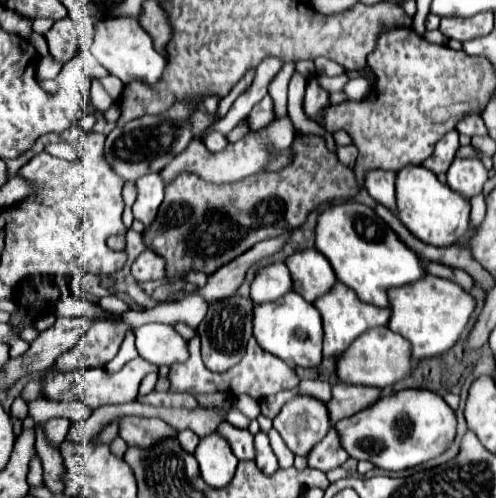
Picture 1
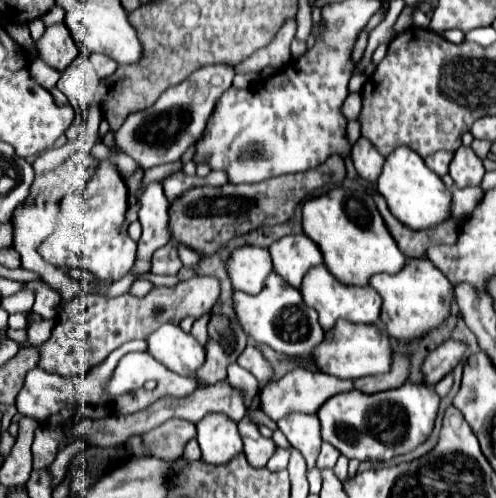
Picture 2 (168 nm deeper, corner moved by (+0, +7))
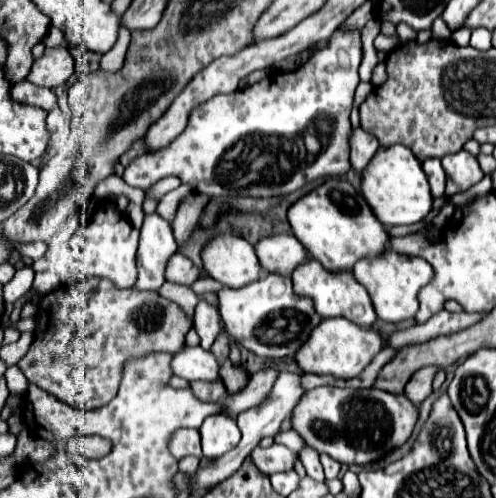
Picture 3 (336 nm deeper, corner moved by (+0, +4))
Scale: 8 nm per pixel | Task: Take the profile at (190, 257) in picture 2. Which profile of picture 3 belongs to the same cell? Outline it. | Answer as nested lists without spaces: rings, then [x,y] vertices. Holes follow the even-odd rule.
[[[193,191],[193,193],[189,193],[179,203],[179,207],[175,211],[175,219],[171,223],[173,225],[173,233],[175,233],[175,241],[177,241],[179,247],[183,247],[191,239],[191,235],[193,235],[193,231],[197,227],[199,215],[203,213],[203,207],[209,201],[211,201],[209,195],[203,195],[199,191]]]

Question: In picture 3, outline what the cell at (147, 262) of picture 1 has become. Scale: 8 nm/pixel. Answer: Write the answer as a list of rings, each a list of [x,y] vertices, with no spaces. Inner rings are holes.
[[[175,253],[165,269],[165,279],[171,283],[179,283],[179,285],[191,285],[193,281],[197,281],[199,277],[199,269],[181,253]]]

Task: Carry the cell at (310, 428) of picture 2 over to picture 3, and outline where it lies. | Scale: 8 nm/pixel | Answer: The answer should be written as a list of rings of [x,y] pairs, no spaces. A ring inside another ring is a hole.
[[[305,443],[303,449],[299,451],[299,457],[301,457],[303,467],[305,467],[305,471],[307,471],[309,477],[313,477],[315,481],[325,481],[325,477],[323,477],[323,467],[321,467],[321,463],[319,463],[319,453],[317,453],[313,447],[309,447],[309,445]]]

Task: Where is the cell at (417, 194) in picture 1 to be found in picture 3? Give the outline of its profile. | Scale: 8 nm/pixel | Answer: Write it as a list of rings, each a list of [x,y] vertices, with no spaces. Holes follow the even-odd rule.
[[[391,145],[375,153],[375,159],[371,159],[371,167],[363,171],[361,193],[375,211],[375,217],[379,217],[385,227],[419,223],[429,215],[433,207],[431,187],[421,169],[421,163],[405,145]]]

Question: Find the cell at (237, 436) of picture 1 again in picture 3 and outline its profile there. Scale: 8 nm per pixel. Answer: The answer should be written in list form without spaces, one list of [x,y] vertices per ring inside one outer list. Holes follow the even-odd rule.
[[[273,443],[271,447],[263,449],[263,447],[255,447],[251,451],[251,459],[257,465],[259,471],[263,471],[265,475],[271,475],[275,471],[287,471],[293,469],[293,461],[295,461],[297,453],[293,453],[291,449],[287,449],[285,445],[277,445]]]

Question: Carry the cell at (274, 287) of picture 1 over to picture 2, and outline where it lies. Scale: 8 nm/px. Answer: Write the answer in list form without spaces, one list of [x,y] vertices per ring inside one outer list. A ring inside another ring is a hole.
[[[245,244],[235,248],[227,260],[227,274],[231,278],[233,288],[243,290],[247,294],[257,294],[271,272],[273,264],[265,248]]]

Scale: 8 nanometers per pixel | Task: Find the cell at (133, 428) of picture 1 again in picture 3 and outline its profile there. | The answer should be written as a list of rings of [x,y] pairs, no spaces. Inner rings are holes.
[[[177,429],[171,439],[169,439],[169,451],[173,453],[175,459],[183,459],[185,455],[201,455],[201,445],[199,445],[199,431],[197,429]]]

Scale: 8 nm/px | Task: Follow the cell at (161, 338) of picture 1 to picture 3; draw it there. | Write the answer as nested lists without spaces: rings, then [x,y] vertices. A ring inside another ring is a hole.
[[[183,347],[171,359],[171,369],[175,375],[197,381],[197,379],[215,379],[219,373],[219,363],[211,351],[201,347]]]

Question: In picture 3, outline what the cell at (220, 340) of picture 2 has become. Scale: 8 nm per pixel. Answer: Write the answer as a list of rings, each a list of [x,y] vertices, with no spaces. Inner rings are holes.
[[[217,377],[215,381],[193,381],[191,389],[201,401],[213,401],[213,403],[223,399],[223,395],[227,393],[221,377]]]

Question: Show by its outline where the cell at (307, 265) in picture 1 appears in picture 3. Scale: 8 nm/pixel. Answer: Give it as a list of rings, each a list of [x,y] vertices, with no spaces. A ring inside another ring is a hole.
[[[291,233],[265,237],[255,245],[255,251],[263,269],[269,273],[279,273],[283,277],[291,277],[291,273],[303,261],[307,261],[307,249]]]

